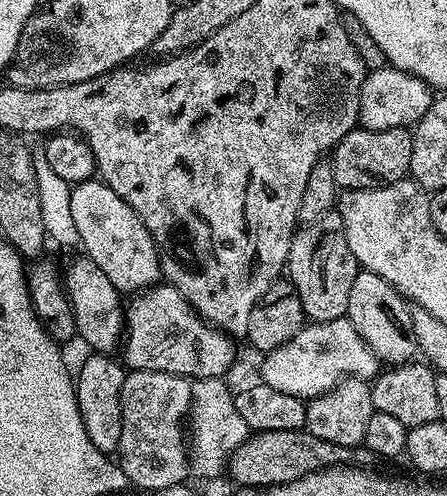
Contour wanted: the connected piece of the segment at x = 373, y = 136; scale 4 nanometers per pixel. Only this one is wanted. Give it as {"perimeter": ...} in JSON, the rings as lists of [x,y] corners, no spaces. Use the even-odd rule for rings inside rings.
{"perimeter":[[[353,128],[332,149],[334,181],[339,189],[384,188],[397,180],[407,179],[412,162],[412,135],[405,128],[392,130],[368,130]]]}

